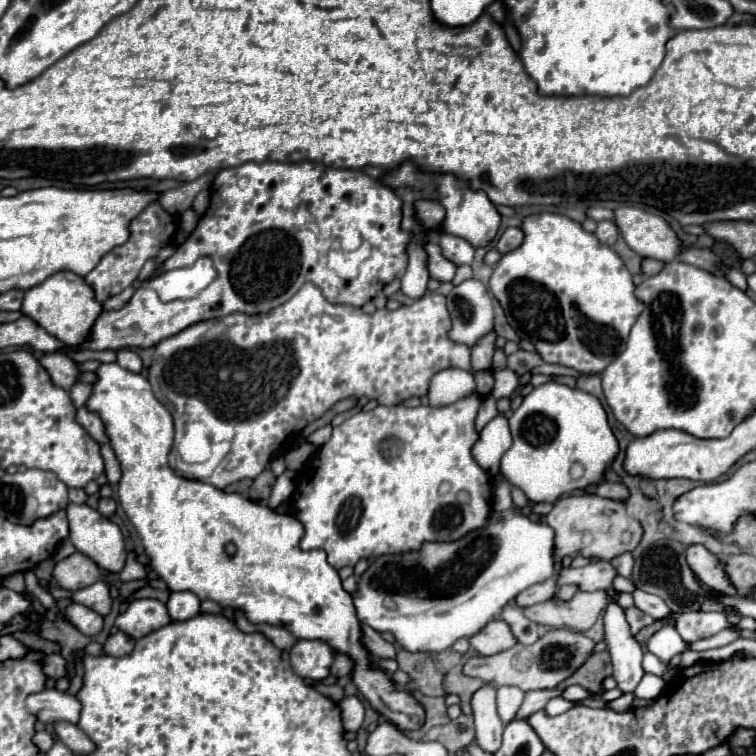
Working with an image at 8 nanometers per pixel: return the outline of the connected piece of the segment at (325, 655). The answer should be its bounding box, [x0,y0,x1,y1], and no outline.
[290,641,332,679]

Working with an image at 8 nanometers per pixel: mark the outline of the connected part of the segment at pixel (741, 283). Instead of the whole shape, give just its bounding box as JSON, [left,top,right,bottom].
[726,269,746,291]

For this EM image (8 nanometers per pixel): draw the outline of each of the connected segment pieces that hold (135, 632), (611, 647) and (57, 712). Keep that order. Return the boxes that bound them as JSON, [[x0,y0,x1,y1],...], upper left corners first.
[[116,599,172,639],[604,589,644,693],[28,689,82,725]]

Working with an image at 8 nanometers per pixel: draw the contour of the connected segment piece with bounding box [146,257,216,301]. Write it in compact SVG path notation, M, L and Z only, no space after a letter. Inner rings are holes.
M200 257L194 265L184 269L172 269L156 279L150 279L146 287L154 289L162 301L174 301L174 299L192 299L202 289L206 289L216 271L210 259Z

